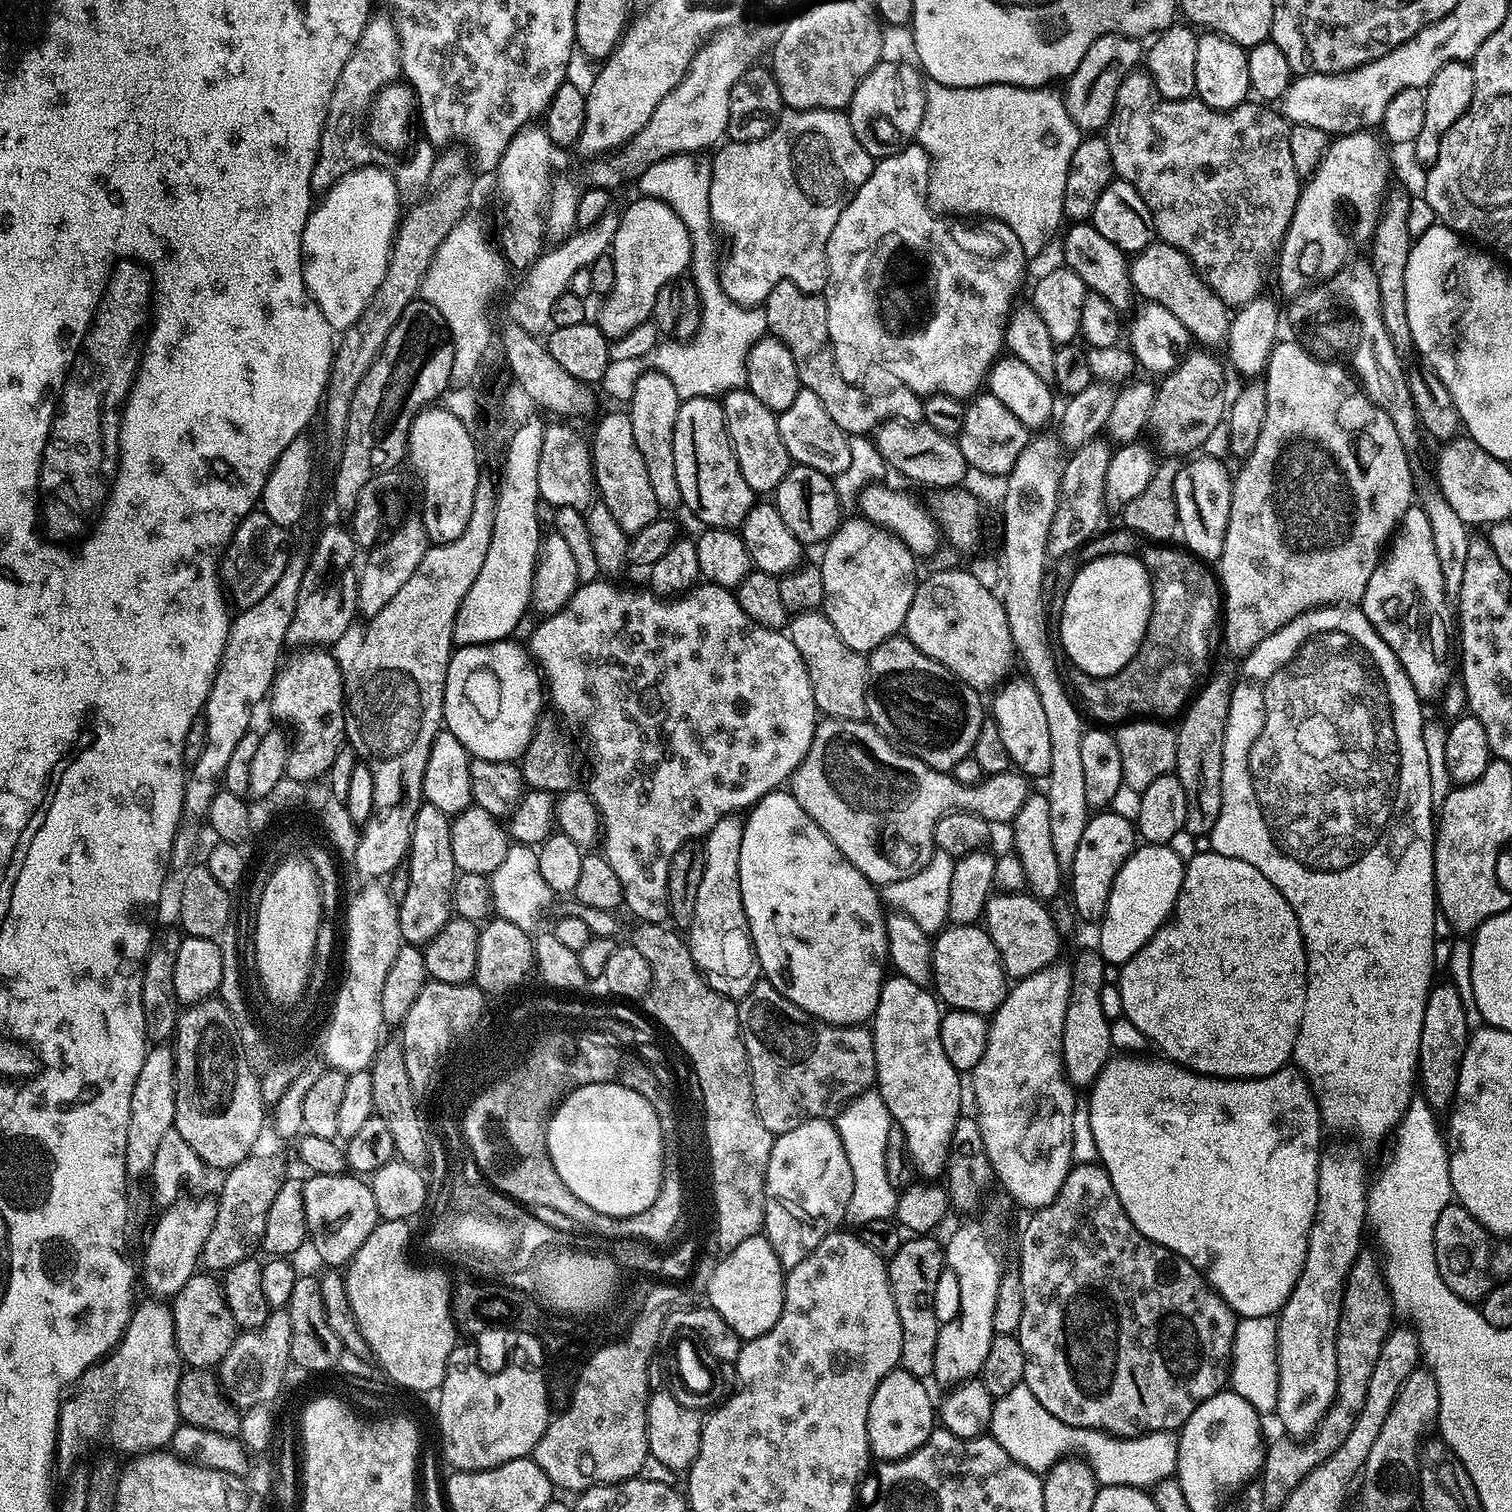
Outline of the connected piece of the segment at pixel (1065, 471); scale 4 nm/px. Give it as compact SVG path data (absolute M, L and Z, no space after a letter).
M1101 439L1091 440L1071 453L1062 465L1060 473L1060 497L1056 502L1054 516L1048 534L1048 556L1068 556L1079 550L1089 539L1097 535L1100 519L1106 513L1104 487L1106 486L1106 466L1112 452Z

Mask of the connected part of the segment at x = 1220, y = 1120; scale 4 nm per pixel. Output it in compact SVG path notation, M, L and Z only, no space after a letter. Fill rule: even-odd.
M1120 1054L1120 1064L1116 1064L1109 1059L1108 1065L1098 1074L1098 1078L1090 1086L1090 1094L1087 1093L1086 1099L1088 1109L1090 1110L1090 1130L1094 1130L1094 1142L1096 1143L1096 1155L1099 1163L1110 1174L1110 1182L1114 1186L1114 1190L1118 1194L1118 1198L1122 1202L1122 1206L1126 1210L1126 1214L1130 1218L1130 1222L1134 1222L1134 1226L1138 1226L1138 1230L1142 1230L1142 1234L1146 1234L1146 1238L1150 1238L1154 1242L1158 1242L1162 1246L1166 1246L1170 1250L1174 1250L1174 1254L1178 1254L1182 1258L1190 1261L1194 1267L1199 1268L1204 1273L1207 1281L1212 1288L1221 1296L1227 1304L1230 1305L1237 1317L1246 1316L1270 1316L1275 1317L1283 1308L1284 1303L1290 1298L1290 1294L1294 1290L1294 1286L1298 1282L1298 1274L1302 1274L1302 1266L1306 1262L1306 1250L1308 1249L1308 1235L1312 1229L1312 1219L1316 1213L1316 1199L1318 1198L1318 1178L1320 1177L1320 1157L1322 1149L1320 1149L1320 1132L1322 1133L1322 1125L1320 1123L1320 1111L1316 1105L1316 1097L1311 1088L1308 1086L1307 1080L1304 1079L1303 1072L1292 1066L1279 1068L1274 1074L1269 1076L1254 1076L1251 1078L1228 1078L1228 1086L1226 1086L1226 1078L1221 1078L1217 1084L1212 1084L1212 1076L1204 1076L1201 1080L1192 1080L1192 1072L1188 1068L1181 1068L1178 1064L1173 1064L1167 1058L1159 1058L1160 1060L1143 1060L1140 1056L1130 1056L1130 1054ZM1144 1116L1148 1116L1148 1124L1156 1124L1156 1132L1160 1132L1160 1128L1164 1128L1164 1132L1184 1132L1184 1136L1176 1136L1176 1140L1168 1140L1168 1144L1144 1144Z

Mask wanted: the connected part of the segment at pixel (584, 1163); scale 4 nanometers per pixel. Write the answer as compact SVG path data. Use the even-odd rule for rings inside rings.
M622 1083L587 1084L565 1096L548 1122L548 1153L562 1182L594 1211L614 1216L639 1214L660 1192L664 1138L660 1119L650 1102Z

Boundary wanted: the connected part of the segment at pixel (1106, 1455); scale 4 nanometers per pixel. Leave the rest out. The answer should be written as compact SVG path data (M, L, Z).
M1019 1384L1010 1394L999 1397L994 1406L990 1435L1022 1466L1037 1474L1047 1473L1060 1460L1079 1458L1096 1475L1097 1485L1151 1489L1176 1471L1177 1437L1170 1432L1149 1432L1147 1436L1110 1436L1093 1428L1075 1428L1050 1414L1026 1385Z

